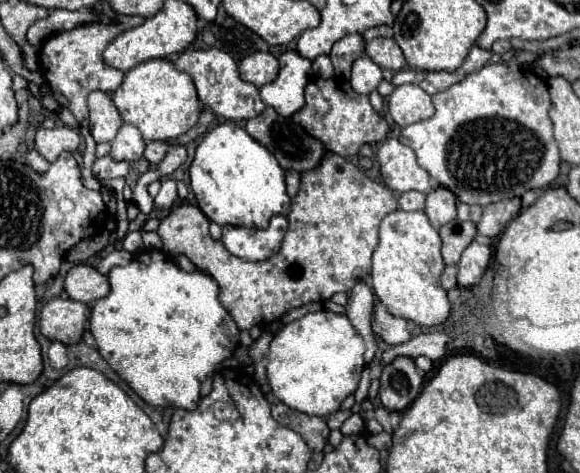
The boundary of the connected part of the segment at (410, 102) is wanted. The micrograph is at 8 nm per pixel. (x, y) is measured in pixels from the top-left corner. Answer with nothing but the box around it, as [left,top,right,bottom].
[387,85,435,127]

